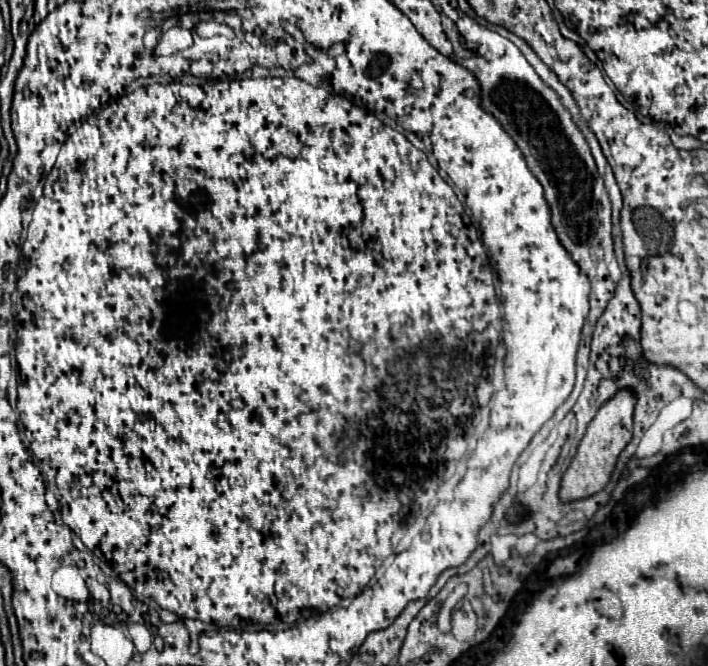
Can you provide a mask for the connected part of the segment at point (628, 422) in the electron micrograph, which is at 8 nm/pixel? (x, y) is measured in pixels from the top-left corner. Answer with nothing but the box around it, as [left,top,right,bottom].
[559,389,637,501]

